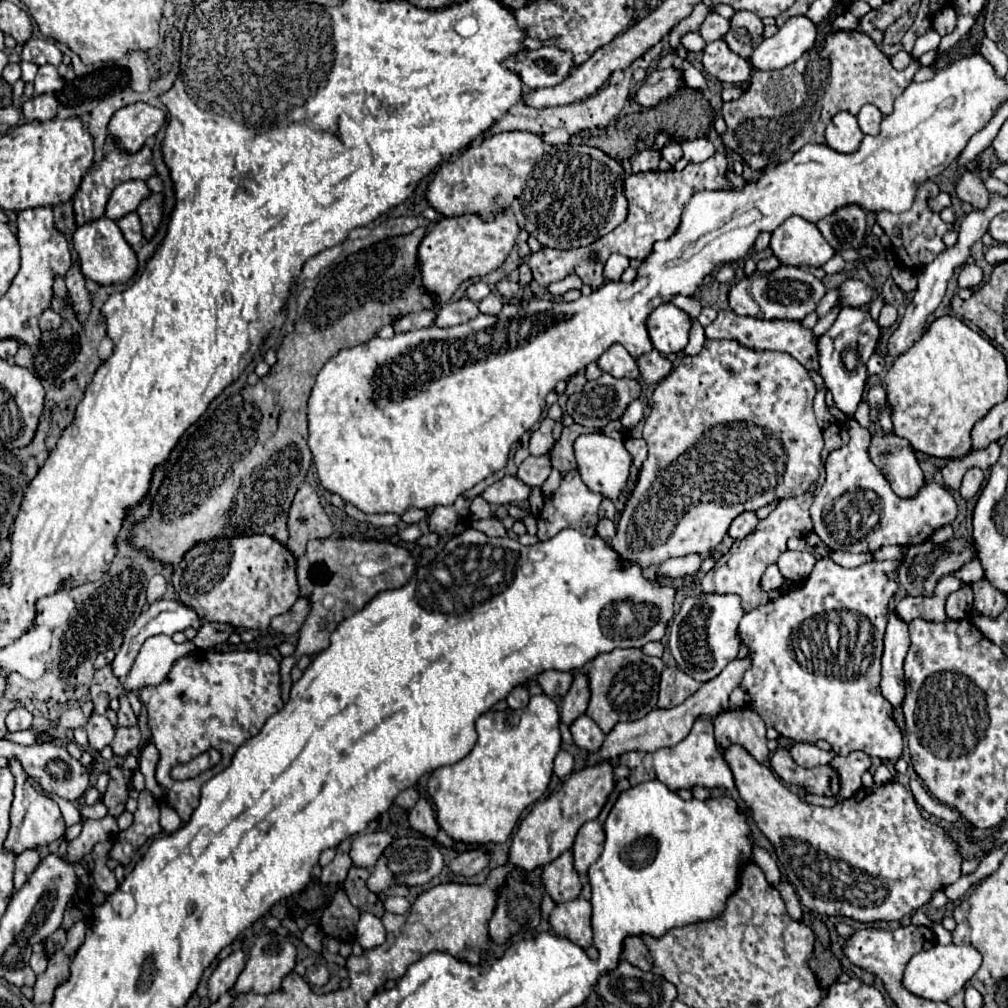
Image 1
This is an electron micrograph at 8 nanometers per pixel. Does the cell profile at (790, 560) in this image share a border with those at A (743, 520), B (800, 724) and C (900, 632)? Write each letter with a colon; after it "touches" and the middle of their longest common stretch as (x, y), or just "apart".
A: apart
B: touches (811, 572)
C: apart

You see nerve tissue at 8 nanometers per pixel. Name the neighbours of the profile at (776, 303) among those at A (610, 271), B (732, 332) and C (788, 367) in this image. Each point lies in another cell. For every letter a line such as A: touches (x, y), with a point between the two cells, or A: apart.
A: apart
B: touches (779, 319)
C: apart

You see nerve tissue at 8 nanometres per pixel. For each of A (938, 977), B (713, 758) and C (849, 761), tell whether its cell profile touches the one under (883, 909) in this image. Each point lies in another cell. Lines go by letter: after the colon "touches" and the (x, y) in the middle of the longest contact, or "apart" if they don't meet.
A: apart
B: touches (728, 766)
C: touches (851, 796)

